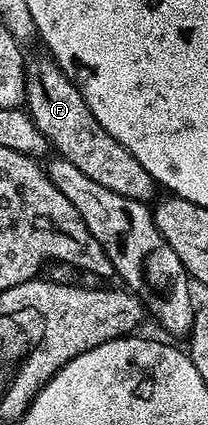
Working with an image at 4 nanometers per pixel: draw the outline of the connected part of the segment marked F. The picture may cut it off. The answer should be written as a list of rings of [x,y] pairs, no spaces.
[[[42,54],[26,58],[24,109],[36,128],[40,128],[40,132],[46,137],[53,153],[76,164],[76,168],[84,172],[84,176],[96,180],[96,184],[101,184],[103,188],[120,192],[120,196],[128,196],[128,200],[149,203],[155,197],[154,177],[144,168],[144,164],[140,164],[140,160],[136,160],[136,156],[132,156],[132,152],[128,152],[128,148],[124,148],[112,136],[108,136],[108,132],[104,132],[100,120],[92,116],[84,96],[71,84],[69,76],[58,67],[53,58]]]

